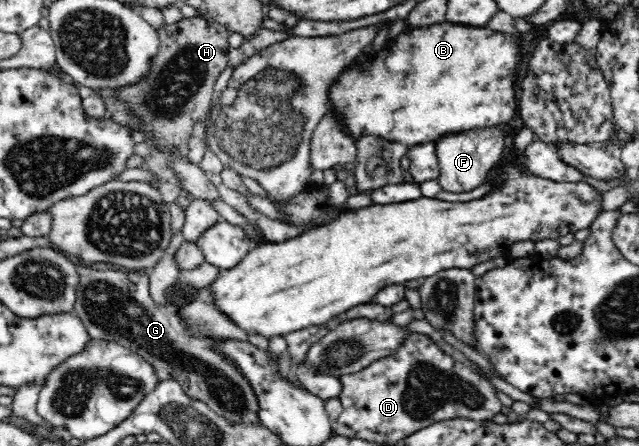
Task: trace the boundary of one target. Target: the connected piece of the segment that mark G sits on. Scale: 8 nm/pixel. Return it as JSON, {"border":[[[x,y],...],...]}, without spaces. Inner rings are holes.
{"border":[[[75,265],[79,271],[75,315],[83,321],[92,338],[115,341],[130,348],[152,364],[159,383],[176,380],[189,398],[204,402],[232,424],[262,425],[257,414],[257,397],[247,379],[230,360],[214,352],[214,339],[191,335],[177,324],[173,308],[155,304],[151,299],[147,270],[124,274],[116,270]]]}

